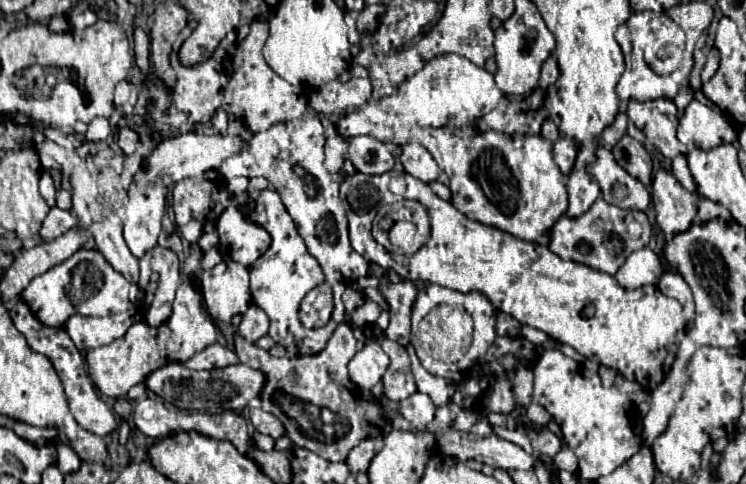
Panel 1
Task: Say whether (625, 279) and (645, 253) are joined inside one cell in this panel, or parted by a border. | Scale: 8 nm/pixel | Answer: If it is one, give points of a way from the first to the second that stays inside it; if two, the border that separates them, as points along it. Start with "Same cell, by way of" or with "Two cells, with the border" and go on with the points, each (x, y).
Same cell, by way of (633, 265)

